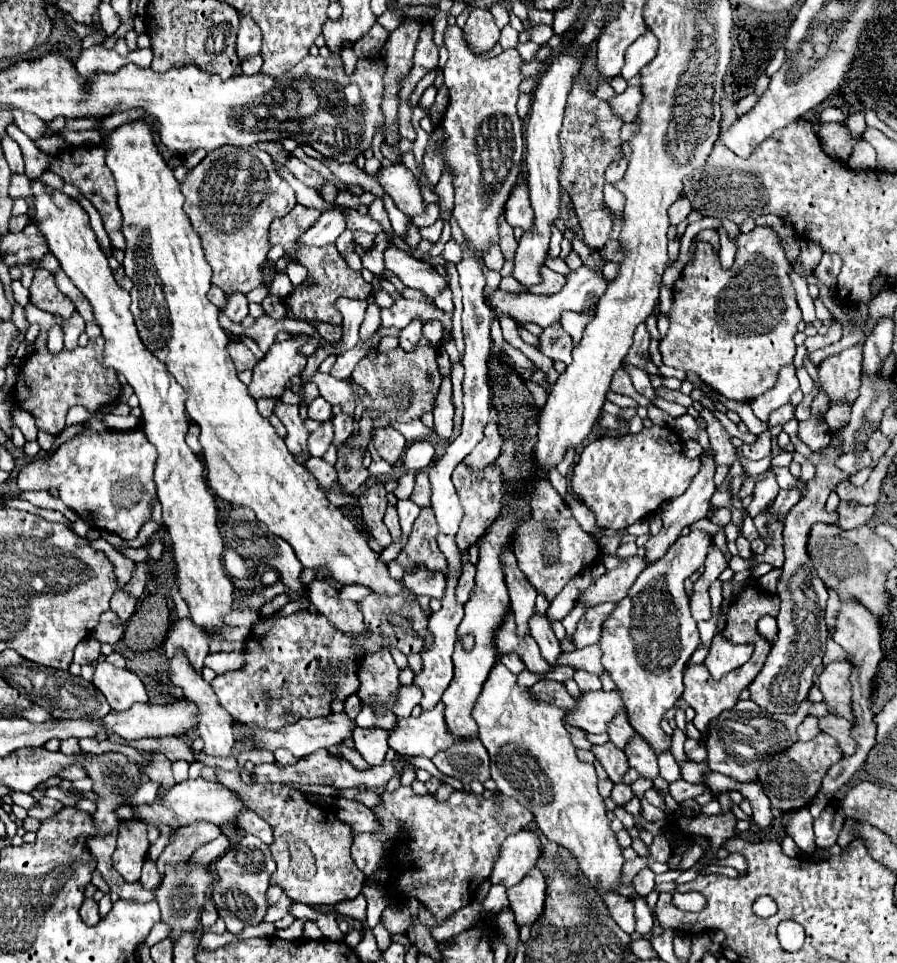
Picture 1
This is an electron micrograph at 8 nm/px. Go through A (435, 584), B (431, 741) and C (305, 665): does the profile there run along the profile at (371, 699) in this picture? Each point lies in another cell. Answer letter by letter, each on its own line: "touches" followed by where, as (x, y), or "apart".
A: apart
B: touches (395, 727)
C: touches (357, 681)

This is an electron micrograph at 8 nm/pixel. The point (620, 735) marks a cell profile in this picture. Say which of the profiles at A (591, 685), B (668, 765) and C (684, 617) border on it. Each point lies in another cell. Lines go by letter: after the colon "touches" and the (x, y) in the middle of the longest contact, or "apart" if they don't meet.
A: apart
B: apart
C: touches (630, 724)

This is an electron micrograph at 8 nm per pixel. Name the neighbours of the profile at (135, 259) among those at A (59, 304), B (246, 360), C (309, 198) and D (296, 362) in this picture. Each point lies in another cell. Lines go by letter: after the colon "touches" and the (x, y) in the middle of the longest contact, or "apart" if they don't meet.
A: apart
B: touches (230, 358)
C: apart
D: touches (250, 394)

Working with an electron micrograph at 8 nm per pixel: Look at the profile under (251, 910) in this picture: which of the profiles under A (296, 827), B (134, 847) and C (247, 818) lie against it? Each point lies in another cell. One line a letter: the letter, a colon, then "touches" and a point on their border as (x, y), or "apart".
A: touches (275, 864)
B: apart
C: touches (258, 837)

